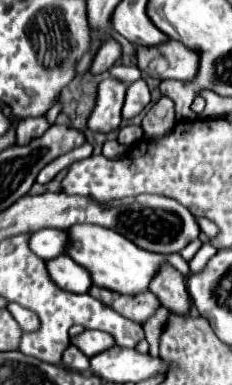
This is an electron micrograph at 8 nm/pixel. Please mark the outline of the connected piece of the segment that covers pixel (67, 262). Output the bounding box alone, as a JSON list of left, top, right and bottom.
[45,257,93,293]

